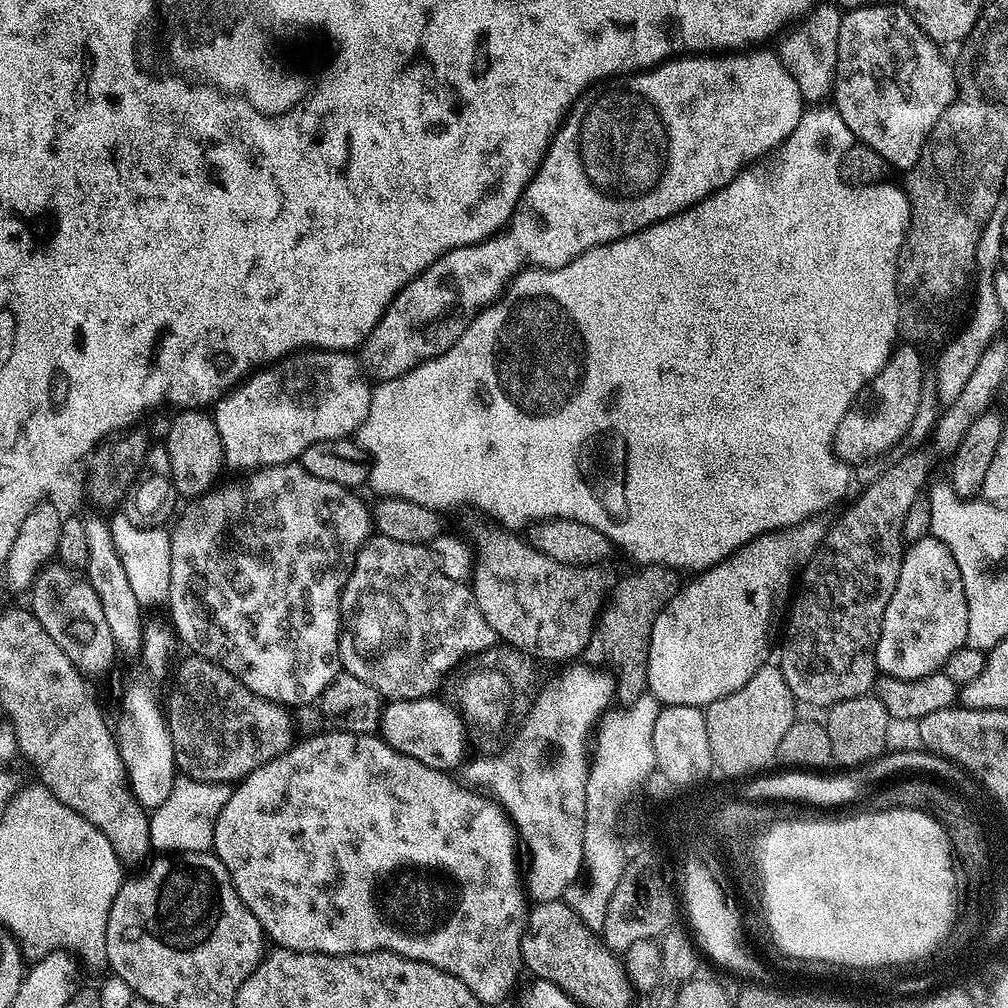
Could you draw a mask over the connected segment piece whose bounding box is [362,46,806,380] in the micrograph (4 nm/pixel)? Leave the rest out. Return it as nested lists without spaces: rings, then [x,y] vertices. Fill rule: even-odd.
[[[748,46],[743,50],[724,50],[719,54],[681,54],[675,58],[669,58],[663,64],[657,64],[655,68],[630,72],[599,81],[580,95],[580,99],[572,103],[560,127],[556,129],[548,147],[544,149],[544,156],[540,159],[540,167],[533,174],[532,180],[524,188],[516,207],[512,209],[511,217],[506,225],[505,234],[496,234],[487,240],[481,240],[479,244],[469,244],[466,248],[451,248],[444,252],[437,260],[432,261],[424,271],[419,272],[410,283],[401,288],[400,293],[390,302],[390,306],[384,312],[383,318],[374,326],[374,330],[364,339],[362,353],[364,352],[364,364],[372,372],[377,372],[380,378],[392,380],[416,367],[416,365],[433,360],[435,356],[441,356],[446,349],[454,343],[463,332],[468,329],[468,323],[476,315],[479,309],[487,307],[497,299],[496,296],[505,289],[517,272],[525,267],[526,262],[532,266],[541,268],[561,268],[566,266],[574,258],[586,254],[586,250],[594,250],[603,244],[614,242],[618,238],[626,238],[635,232],[641,232],[660,220],[670,218],[682,210],[686,210],[691,204],[706,199],[720,188],[724,188],[733,180],[739,172],[743,172],[749,164],[755,164],[761,158],[773,153],[784,139],[798,126],[802,114],[806,110],[804,96],[798,90],[798,82],[782,66],[779,55],[775,51],[767,52],[764,46]]]

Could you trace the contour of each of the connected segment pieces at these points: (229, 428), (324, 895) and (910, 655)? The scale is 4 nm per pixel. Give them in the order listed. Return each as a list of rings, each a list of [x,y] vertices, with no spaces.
[[[297,350],[275,366],[264,366],[243,377],[215,401],[214,419],[222,440],[227,467],[259,470],[271,464],[291,464],[299,461],[306,446],[323,440],[343,440],[359,429],[368,413],[370,384],[360,377],[348,352]]]
[[[327,731],[310,740],[301,739],[283,755],[258,766],[258,770],[239,781],[231,789],[229,800],[222,807],[214,826],[214,854],[220,859],[222,866],[226,866],[232,885],[238,890],[250,914],[258,918],[265,937],[281,948],[295,952],[325,952],[327,956],[353,956],[356,952],[393,952],[450,973],[479,998],[481,1005],[500,1004],[504,999],[507,1001],[517,991],[516,979],[522,973],[520,943],[526,919],[526,907],[524,908],[524,902],[520,898],[522,890],[521,887],[519,890],[516,882],[518,833],[511,821],[489,799],[482,800],[478,797],[481,795],[465,790],[459,783],[451,784],[447,771],[431,768],[406,754],[395,752],[379,735]]]
[[[926,535],[921,540],[911,541],[905,547],[904,559],[900,562],[900,573],[898,574],[898,582],[894,586],[894,594],[890,598],[890,602],[886,606],[886,614],[882,618],[882,630],[880,637],[876,643],[876,667],[883,675],[893,676],[902,680],[918,680],[923,676],[928,676],[932,672],[939,672],[943,669],[946,661],[950,658],[950,654],[954,654],[954,650],[965,647],[968,642],[968,607],[966,606],[966,590],[962,586],[962,570],[958,570],[958,562],[954,562],[954,554],[950,554],[950,550],[943,542],[934,535]]]

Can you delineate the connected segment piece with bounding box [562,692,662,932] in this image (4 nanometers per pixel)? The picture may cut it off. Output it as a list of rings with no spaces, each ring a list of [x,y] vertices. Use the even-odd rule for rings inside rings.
[[[645,692],[624,712],[609,710],[601,717],[594,740],[586,784],[585,813],[583,815],[583,866],[562,897],[564,903],[578,914],[589,929],[601,931],[606,919],[606,909],[617,889],[618,882],[624,878],[620,870],[622,854],[620,845],[614,838],[614,821],[617,803],[641,788],[642,783],[653,777],[657,771],[654,758],[654,724],[661,710],[661,703]]]

